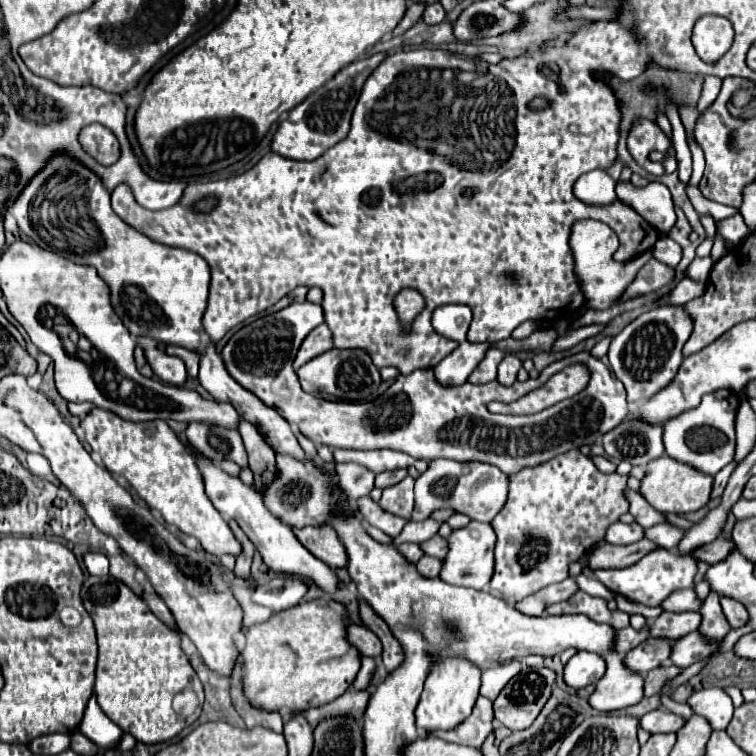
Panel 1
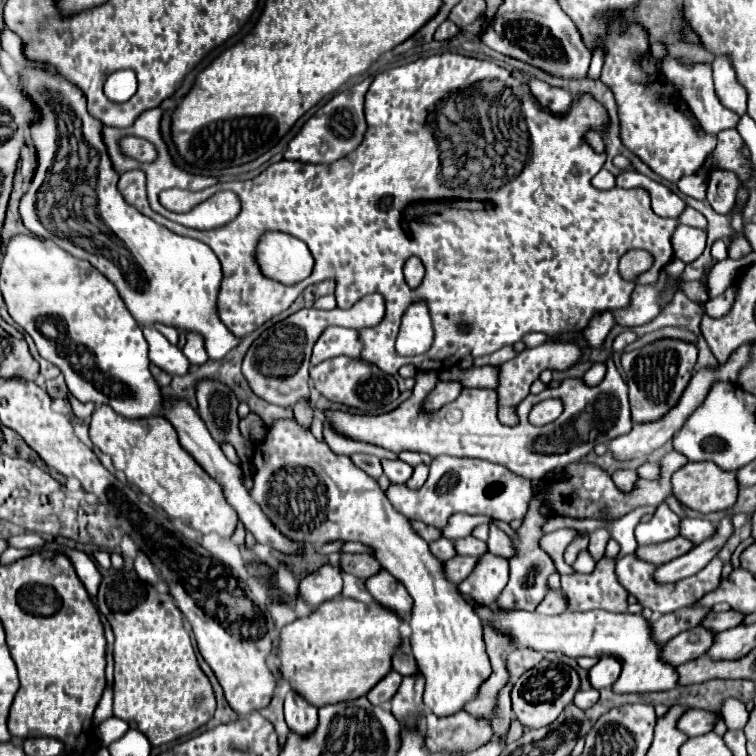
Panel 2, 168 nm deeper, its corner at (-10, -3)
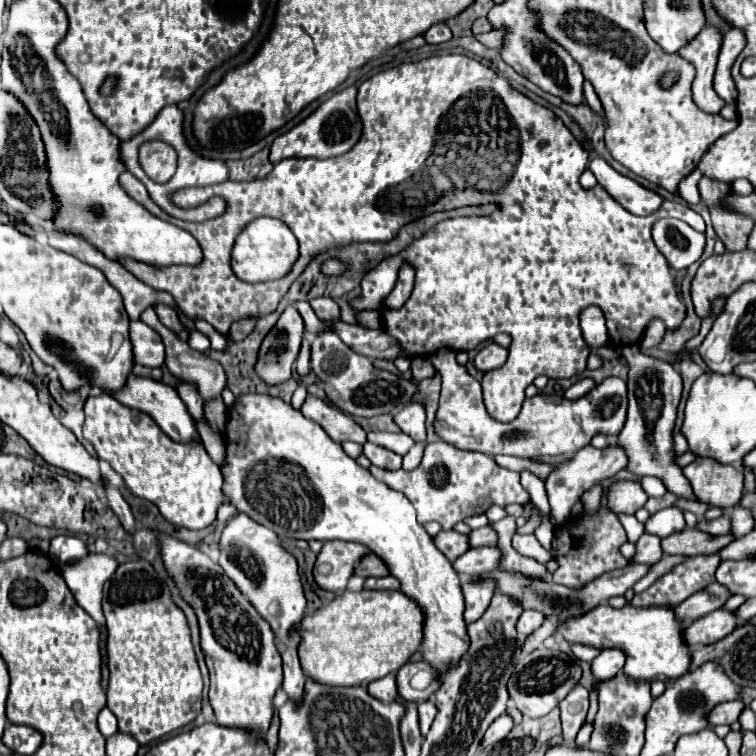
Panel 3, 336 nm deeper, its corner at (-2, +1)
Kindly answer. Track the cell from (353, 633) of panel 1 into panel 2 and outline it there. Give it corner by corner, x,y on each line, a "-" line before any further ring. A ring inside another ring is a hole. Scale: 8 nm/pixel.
396,654
392,660
392,666
402,676
416,676
416,672
418,672
418,664
416,664
414,656
408,656
408,654

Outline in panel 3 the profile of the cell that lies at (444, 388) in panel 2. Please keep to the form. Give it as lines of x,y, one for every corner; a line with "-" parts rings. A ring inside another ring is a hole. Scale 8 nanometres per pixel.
412,400
394,416
394,420
414,442
426,442
426,406
422,402

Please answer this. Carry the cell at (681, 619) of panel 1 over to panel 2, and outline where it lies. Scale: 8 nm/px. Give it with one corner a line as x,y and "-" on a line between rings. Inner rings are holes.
712,612
704,618
702,626
714,630
714,632
724,632
728,628
734,628
734,626
740,626
744,620
744,616
740,616
740,612

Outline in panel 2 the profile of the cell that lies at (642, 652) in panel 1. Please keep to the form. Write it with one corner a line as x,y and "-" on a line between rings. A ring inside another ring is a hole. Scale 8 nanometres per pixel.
704,626
686,630
662,646
662,658
664,658
664,662
674,664
674,666
696,660
708,652
714,636
716,634

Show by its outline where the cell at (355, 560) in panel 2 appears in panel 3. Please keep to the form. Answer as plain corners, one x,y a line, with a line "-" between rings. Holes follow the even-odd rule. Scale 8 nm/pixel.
366,554
366,556
362,556
360,562
356,564
354,574
362,576
362,578
370,578
370,576
380,578
380,576
386,576
388,570
384,568
384,562
382,562
376,554

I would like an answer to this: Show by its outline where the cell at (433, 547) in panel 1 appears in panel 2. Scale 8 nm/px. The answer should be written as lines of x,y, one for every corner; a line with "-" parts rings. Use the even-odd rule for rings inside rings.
466,536
466,538
456,540
456,550
462,556
482,556
488,550
488,546
486,546
486,542
482,542
474,536

